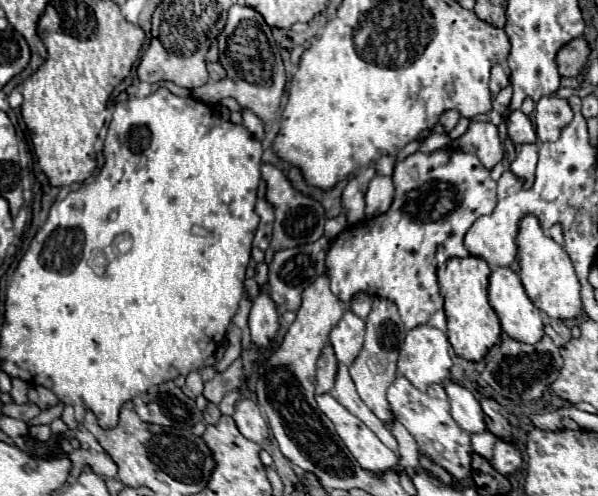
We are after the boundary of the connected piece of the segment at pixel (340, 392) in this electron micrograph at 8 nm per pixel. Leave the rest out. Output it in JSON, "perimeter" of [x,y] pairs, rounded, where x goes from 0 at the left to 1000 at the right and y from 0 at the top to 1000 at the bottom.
{"perimeter":[[[567,732],[567,748],[564,748],[564,768],[560,780],[554,788],[554,796],[580,825],[587,829],[597,845],[604,845],[634,885],[640,897],[647,897],[661,917],[667,917],[667,893],[664,885],[654,877],[654,869],[620,833],[620,825],[614,825],[614,817],[607,817],[607,808],[600,804],[594,776],[580,752],[580,740],[574,732]]]}

